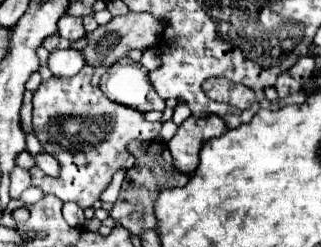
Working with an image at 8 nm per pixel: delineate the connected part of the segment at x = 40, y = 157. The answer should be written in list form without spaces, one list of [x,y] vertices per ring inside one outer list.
[[[41,150],[41,152],[35,154],[33,158],[35,158],[37,166],[39,166],[45,174],[49,174],[49,176],[57,176],[57,172],[59,172],[59,164],[57,164],[57,160],[55,160],[51,154],[47,154],[47,152]]]

